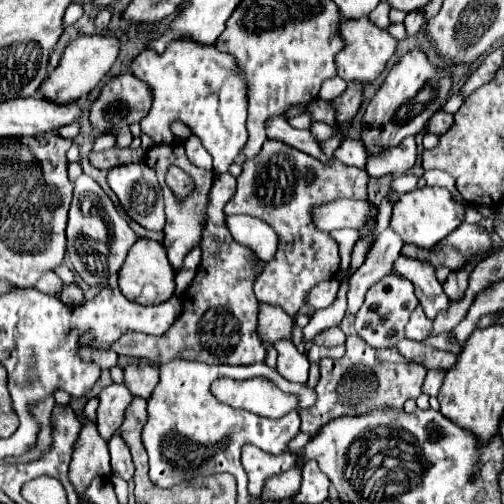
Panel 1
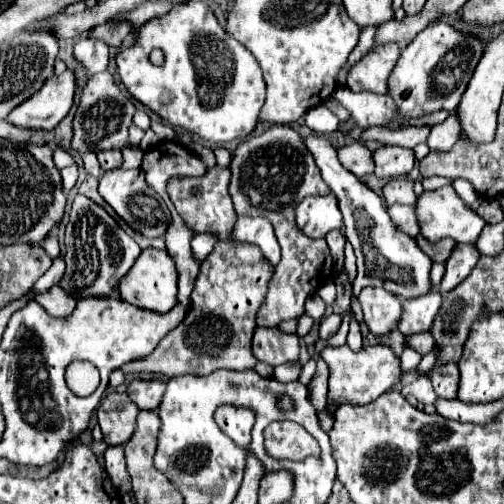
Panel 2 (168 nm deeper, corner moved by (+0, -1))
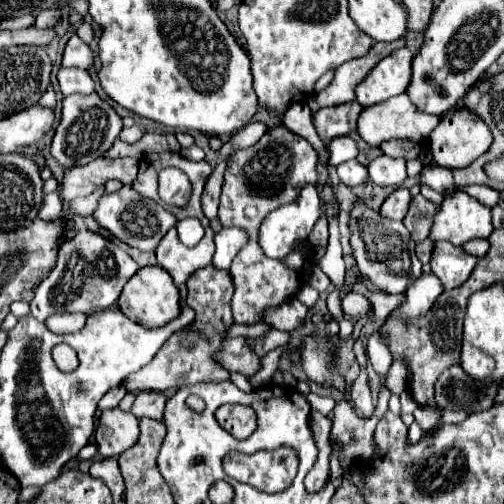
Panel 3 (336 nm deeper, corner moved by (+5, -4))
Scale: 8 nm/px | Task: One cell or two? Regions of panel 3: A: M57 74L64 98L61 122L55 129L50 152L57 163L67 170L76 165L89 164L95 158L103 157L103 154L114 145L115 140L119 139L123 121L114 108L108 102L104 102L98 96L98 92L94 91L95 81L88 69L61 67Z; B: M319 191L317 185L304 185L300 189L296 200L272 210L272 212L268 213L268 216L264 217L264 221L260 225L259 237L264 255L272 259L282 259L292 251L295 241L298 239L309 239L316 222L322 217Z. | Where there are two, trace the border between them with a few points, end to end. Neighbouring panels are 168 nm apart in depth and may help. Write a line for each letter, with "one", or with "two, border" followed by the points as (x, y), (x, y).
A: two, border (93, 91), (87, 94), (76, 92), (64, 97)
B: one

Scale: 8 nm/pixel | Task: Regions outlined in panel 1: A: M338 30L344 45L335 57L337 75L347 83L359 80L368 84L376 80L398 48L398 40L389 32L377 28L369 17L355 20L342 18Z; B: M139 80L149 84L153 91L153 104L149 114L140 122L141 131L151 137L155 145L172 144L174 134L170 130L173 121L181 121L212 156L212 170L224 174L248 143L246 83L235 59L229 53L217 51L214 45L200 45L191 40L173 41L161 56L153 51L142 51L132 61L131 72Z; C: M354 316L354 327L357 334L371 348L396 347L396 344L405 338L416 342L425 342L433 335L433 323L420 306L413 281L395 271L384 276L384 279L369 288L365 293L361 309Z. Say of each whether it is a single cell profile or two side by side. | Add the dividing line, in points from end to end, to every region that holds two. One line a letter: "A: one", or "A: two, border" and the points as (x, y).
A: one
B: one
C: two, border (419, 306), (411, 313), (403, 328), (405, 337)

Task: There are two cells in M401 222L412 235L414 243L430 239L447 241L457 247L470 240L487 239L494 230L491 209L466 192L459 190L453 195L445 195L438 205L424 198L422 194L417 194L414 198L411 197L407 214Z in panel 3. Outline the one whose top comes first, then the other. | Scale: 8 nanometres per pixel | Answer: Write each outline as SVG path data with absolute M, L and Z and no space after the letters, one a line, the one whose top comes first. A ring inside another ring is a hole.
M464 191L445 195L438 203L429 232L433 241L447 241L462 246L470 240L487 239L493 232L491 209Z
M422 194L411 197L407 214L401 222L412 235L414 243L429 239L429 232L431 232L437 209L438 205L424 198Z

